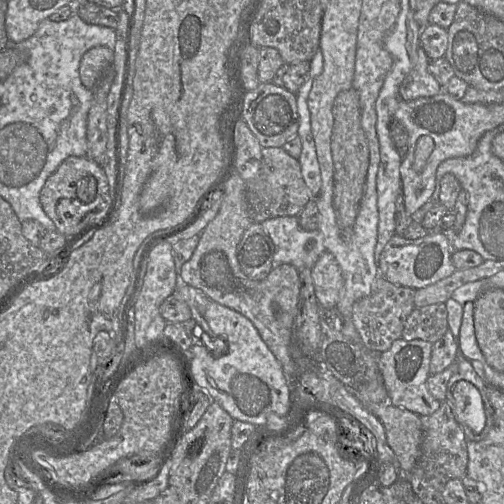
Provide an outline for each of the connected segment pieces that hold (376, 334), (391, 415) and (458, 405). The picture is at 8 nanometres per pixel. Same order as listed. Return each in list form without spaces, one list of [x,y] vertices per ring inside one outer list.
[[[378,276],[370,293],[353,305],[352,322],[361,342],[370,351],[382,353],[388,350],[393,341],[402,338],[405,321],[414,306],[415,289],[394,285],[382,276]]]
[[[389,402],[363,405],[381,421],[399,469],[404,475],[409,474],[420,455],[423,440],[421,416]]]
[[[458,354],[455,372],[449,379],[445,401],[462,429],[467,441],[480,441],[494,426],[494,412],[486,393],[487,382],[480,377],[470,360]]]

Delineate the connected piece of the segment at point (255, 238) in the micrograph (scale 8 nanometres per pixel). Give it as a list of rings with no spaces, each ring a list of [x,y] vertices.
[[[251,222],[237,246],[237,260],[251,280],[261,281],[273,268],[274,245],[261,224]]]

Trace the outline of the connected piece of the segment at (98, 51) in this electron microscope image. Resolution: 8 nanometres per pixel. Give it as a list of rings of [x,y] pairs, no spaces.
[[[96,46],[84,53],[80,60],[79,74],[84,87],[92,90],[106,71],[113,66],[114,51]]]

